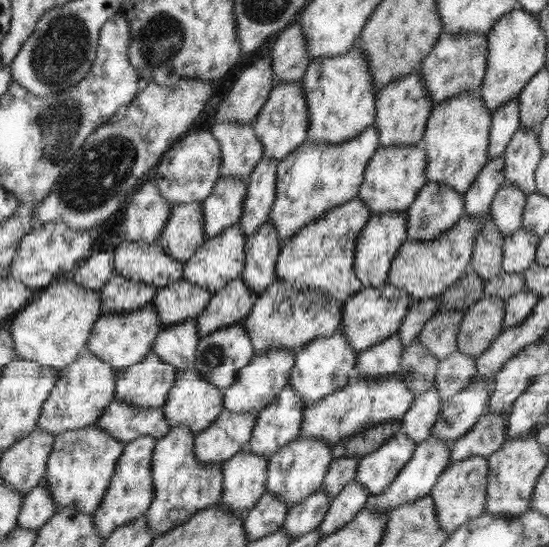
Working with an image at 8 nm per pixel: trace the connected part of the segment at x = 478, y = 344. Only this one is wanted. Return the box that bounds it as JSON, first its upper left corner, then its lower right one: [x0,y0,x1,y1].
[457,295,506,357]

